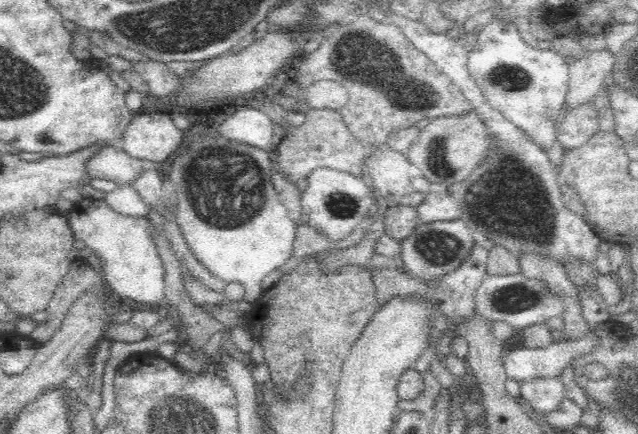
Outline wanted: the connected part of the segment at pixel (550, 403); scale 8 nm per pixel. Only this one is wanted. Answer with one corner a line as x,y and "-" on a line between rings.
560,378
556,380
532,380
520,384
520,398
540,416
548,416
556,412
566,400
564,382

